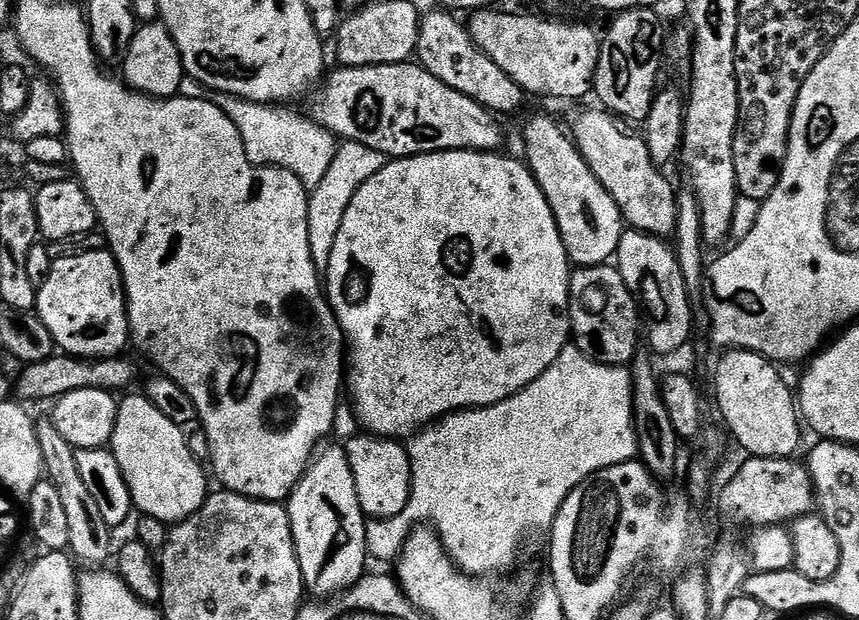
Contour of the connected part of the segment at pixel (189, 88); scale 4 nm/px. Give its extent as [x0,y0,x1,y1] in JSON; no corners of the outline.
[179,78,337,190]

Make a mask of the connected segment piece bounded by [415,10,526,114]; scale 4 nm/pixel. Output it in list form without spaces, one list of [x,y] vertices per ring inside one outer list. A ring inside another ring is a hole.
[[[447,10],[439,11],[425,11],[420,21],[420,33],[415,50],[420,67],[434,74],[438,82],[446,82],[450,90],[466,94],[466,98],[478,102],[493,114],[518,111],[524,100],[526,101],[526,93],[476,45],[459,15]]]

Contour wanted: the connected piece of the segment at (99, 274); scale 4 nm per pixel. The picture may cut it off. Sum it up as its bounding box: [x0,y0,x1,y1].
[34,251,129,360]

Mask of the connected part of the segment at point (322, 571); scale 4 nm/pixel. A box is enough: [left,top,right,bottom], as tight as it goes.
[286,443,370,598]

